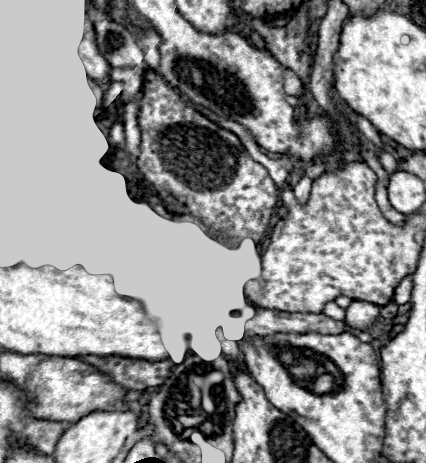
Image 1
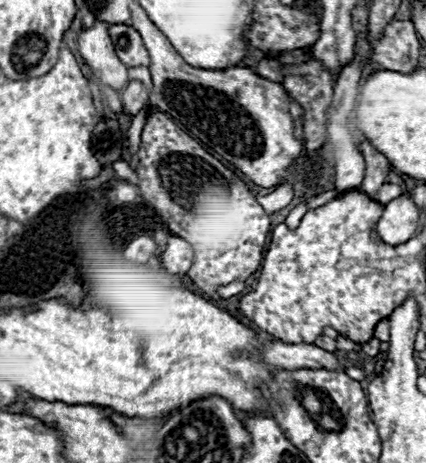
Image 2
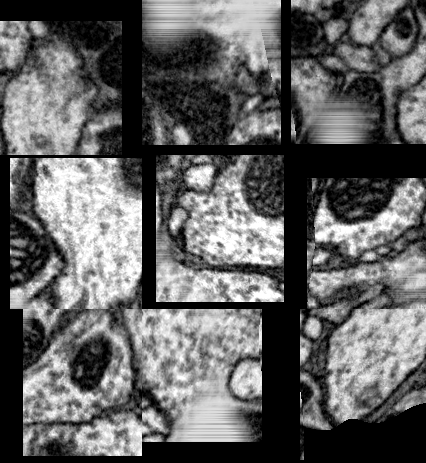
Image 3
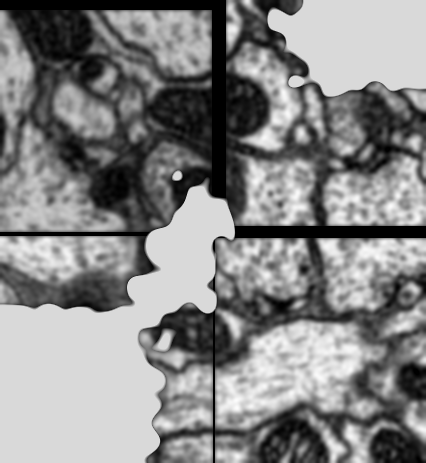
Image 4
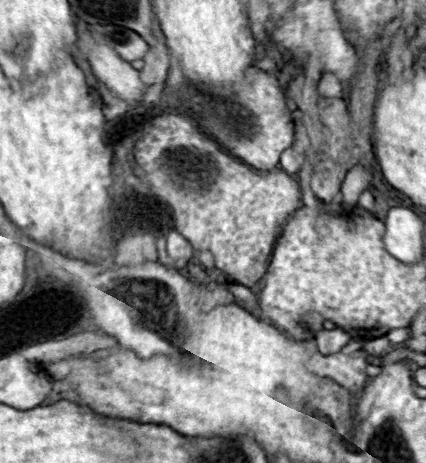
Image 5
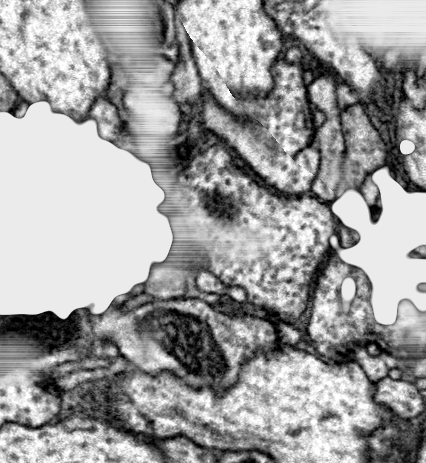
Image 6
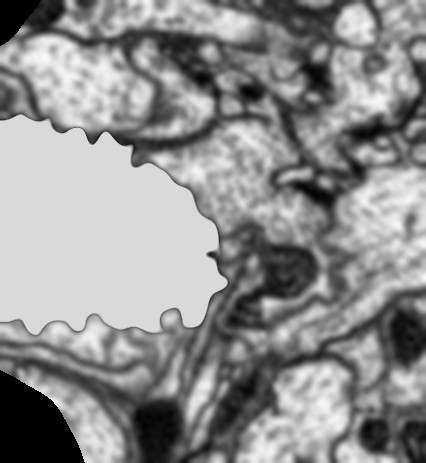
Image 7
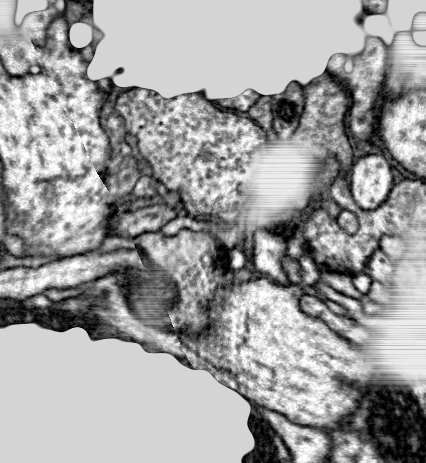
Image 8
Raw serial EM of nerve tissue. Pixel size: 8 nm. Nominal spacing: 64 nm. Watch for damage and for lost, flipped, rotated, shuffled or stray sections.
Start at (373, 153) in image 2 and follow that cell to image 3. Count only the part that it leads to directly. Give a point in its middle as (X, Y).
(335, 312)

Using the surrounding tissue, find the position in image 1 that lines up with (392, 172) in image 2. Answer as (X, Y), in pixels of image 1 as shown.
(388, 147)

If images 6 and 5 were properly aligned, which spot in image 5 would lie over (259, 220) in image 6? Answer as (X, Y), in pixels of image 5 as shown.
(229, 184)

